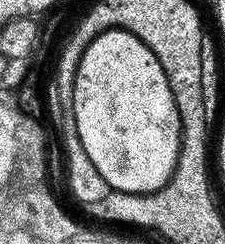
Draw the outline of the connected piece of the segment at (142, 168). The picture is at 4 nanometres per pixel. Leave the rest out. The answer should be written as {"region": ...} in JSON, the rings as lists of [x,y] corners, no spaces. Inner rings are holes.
{"region":[[[113,28],[107,32],[101,32],[84,50],[80,58],[78,73],[74,79],[74,117],[76,118],[76,131],[80,134],[80,142],[87,152],[88,158],[92,158],[92,163],[96,170],[100,170],[100,178],[104,178],[107,189],[115,192],[155,192],[160,190],[170,180],[170,175],[174,172],[174,167],[178,161],[178,146],[182,142],[182,127],[178,121],[178,111],[176,102],[172,98],[172,90],[168,86],[168,78],[152,50],[136,38],[136,34],[126,32],[122,28]]]}

